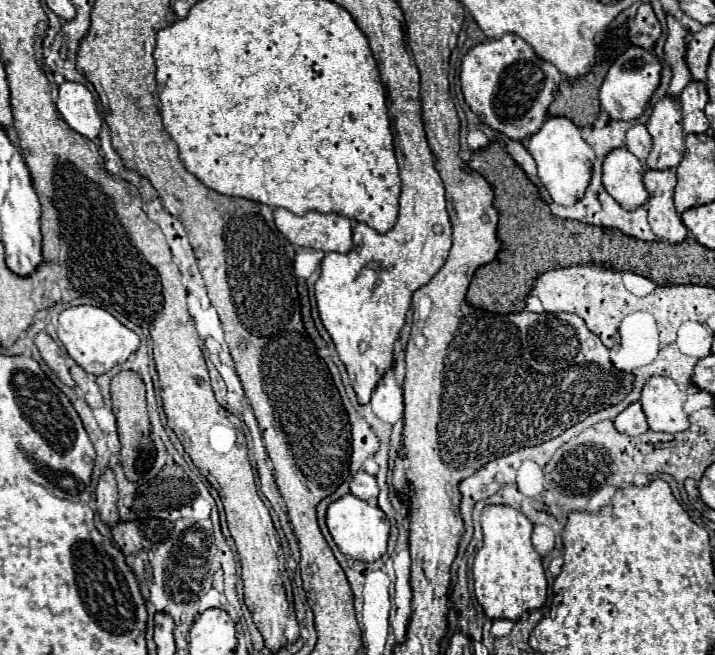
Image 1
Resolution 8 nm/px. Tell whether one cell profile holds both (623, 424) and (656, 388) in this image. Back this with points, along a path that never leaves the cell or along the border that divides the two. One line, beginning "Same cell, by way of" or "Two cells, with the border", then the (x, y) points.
Two cells, with the border (640, 401), (640, 404), (644, 409), (644, 414), (646, 414), (649, 429)

